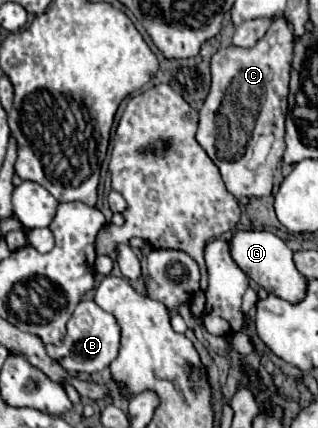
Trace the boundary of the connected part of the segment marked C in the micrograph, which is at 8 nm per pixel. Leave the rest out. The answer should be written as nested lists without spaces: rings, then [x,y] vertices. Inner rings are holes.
[[[274,17],[266,35],[250,49],[244,47],[224,47],[212,55],[210,71],[212,85],[204,105],[200,109],[200,125],[196,131],[196,141],[208,153],[208,157],[218,165],[226,189],[234,197],[264,197],[272,193],[272,179],[282,161],[284,143],[284,117],[288,111],[288,81],[290,81],[290,57],[292,57],[294,35],[284,17]]]

